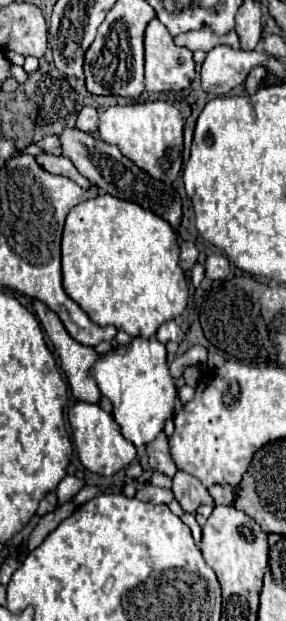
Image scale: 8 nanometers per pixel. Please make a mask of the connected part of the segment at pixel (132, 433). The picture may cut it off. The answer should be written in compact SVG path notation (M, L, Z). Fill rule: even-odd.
M132 337L130 343L118 345L106 355L100 355L92 365L90 375L94 377L102 397L112 403L112 417L120 427L120 433L136 447L154 441L166 419L174 415L176 381L170 375L166 347L156 337Z

